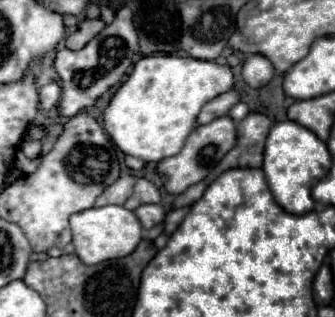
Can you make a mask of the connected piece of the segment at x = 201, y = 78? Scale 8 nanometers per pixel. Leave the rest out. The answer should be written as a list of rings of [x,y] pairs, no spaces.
[[[144,56],[108,102],[104,110],[104,128],[124,154],[144,162],[160,162],[182,150],[188,134],[196,126],[200,108],[232,86],[234,76],[230,66],[190,56]]]

